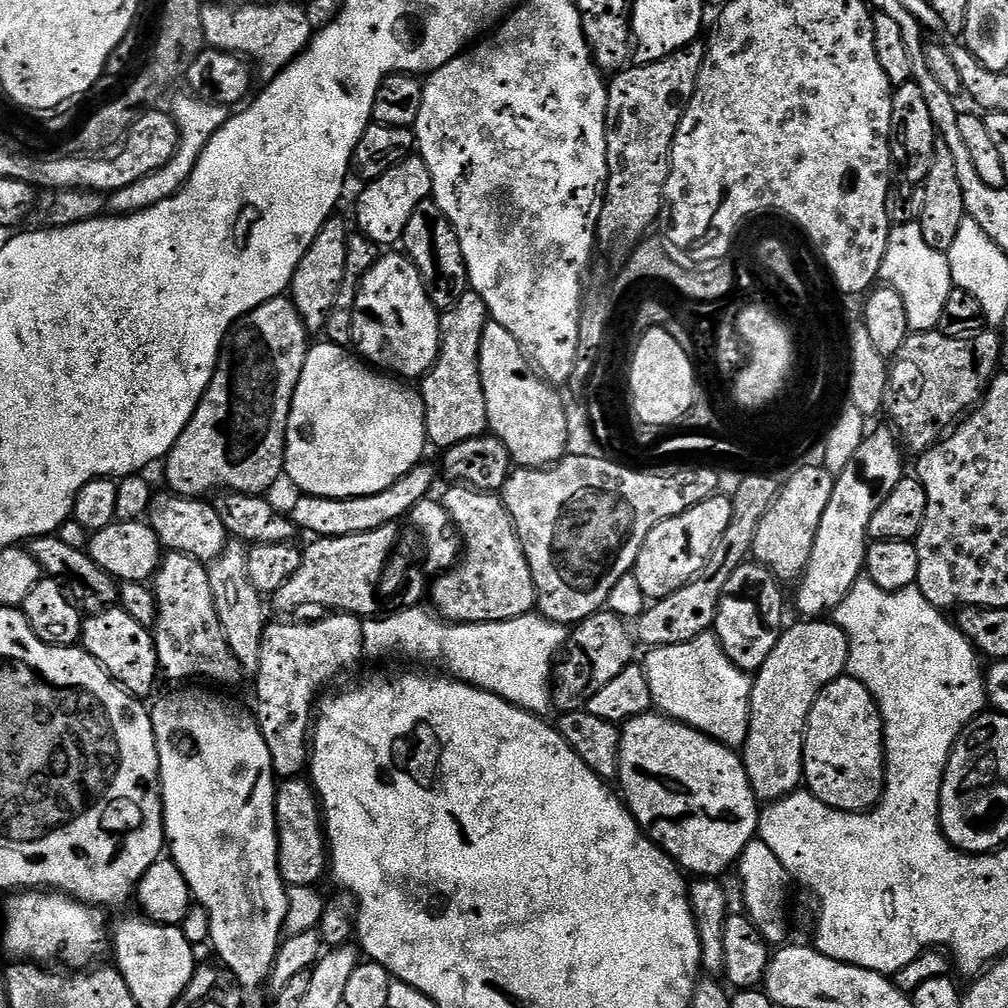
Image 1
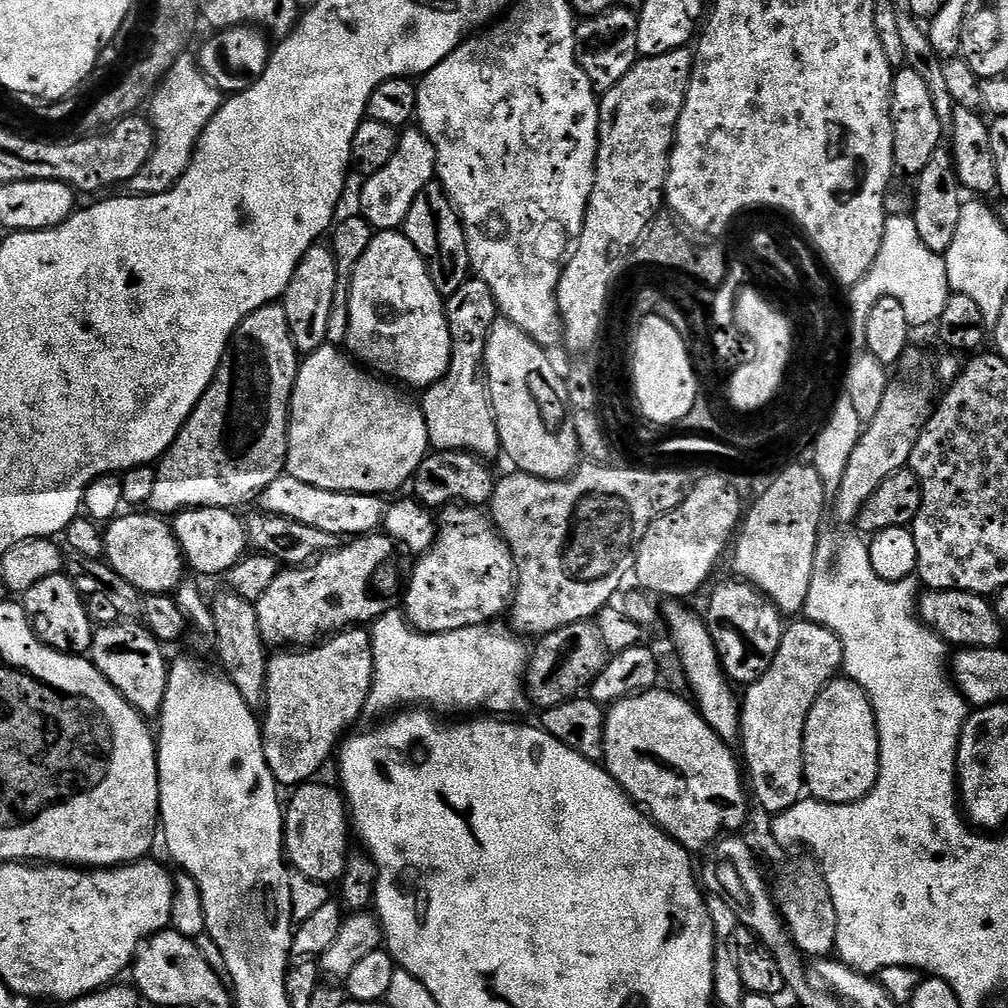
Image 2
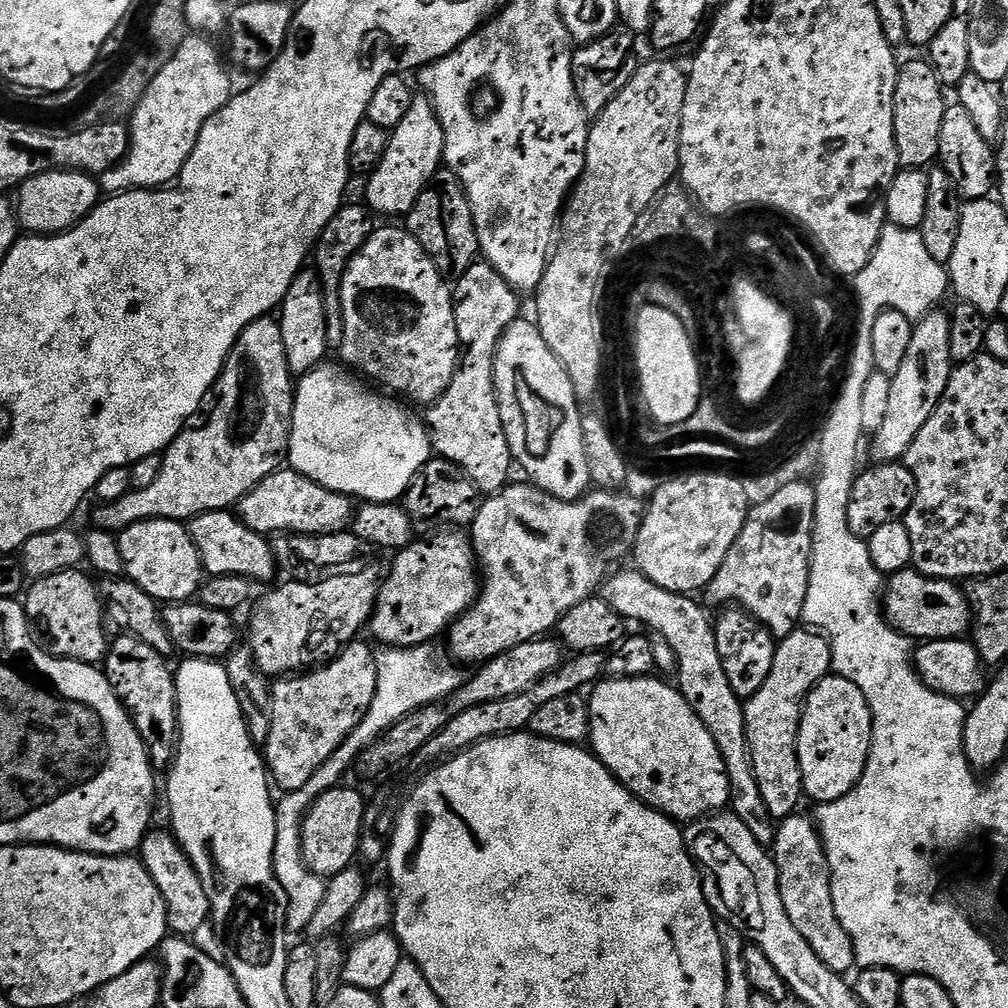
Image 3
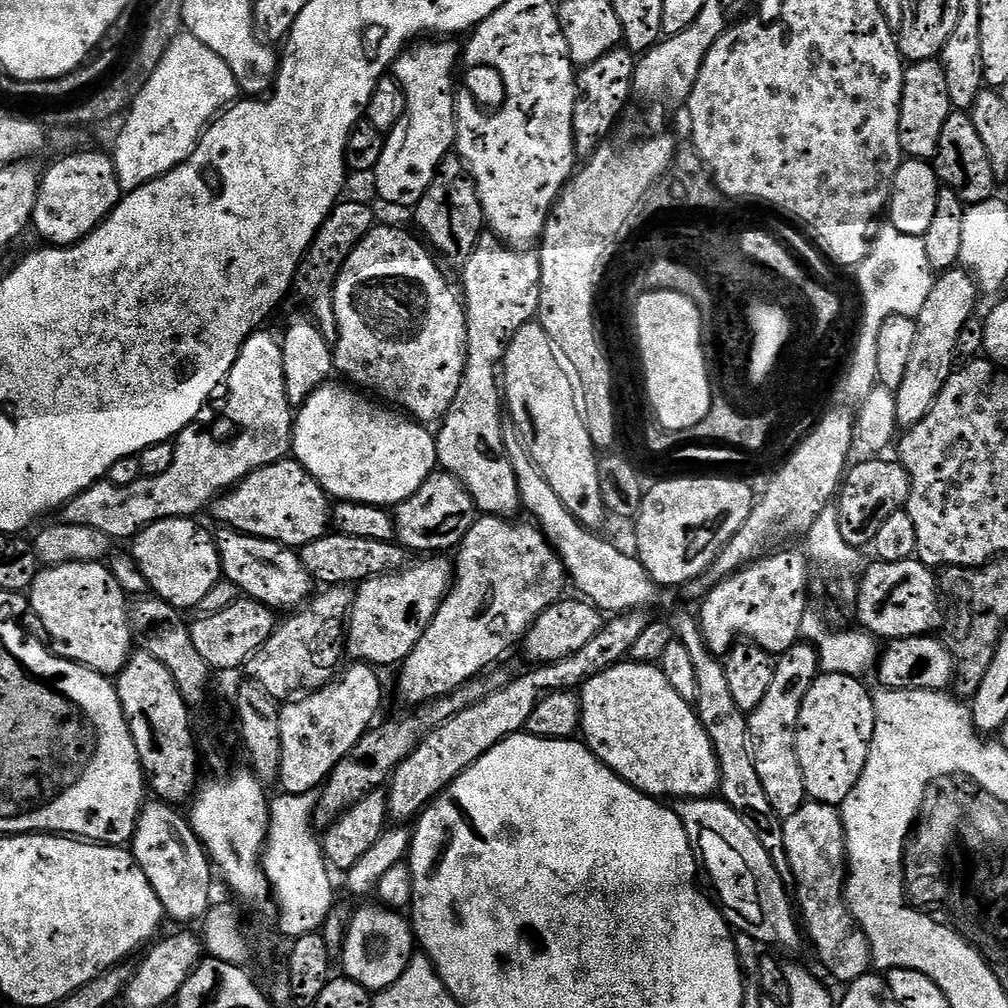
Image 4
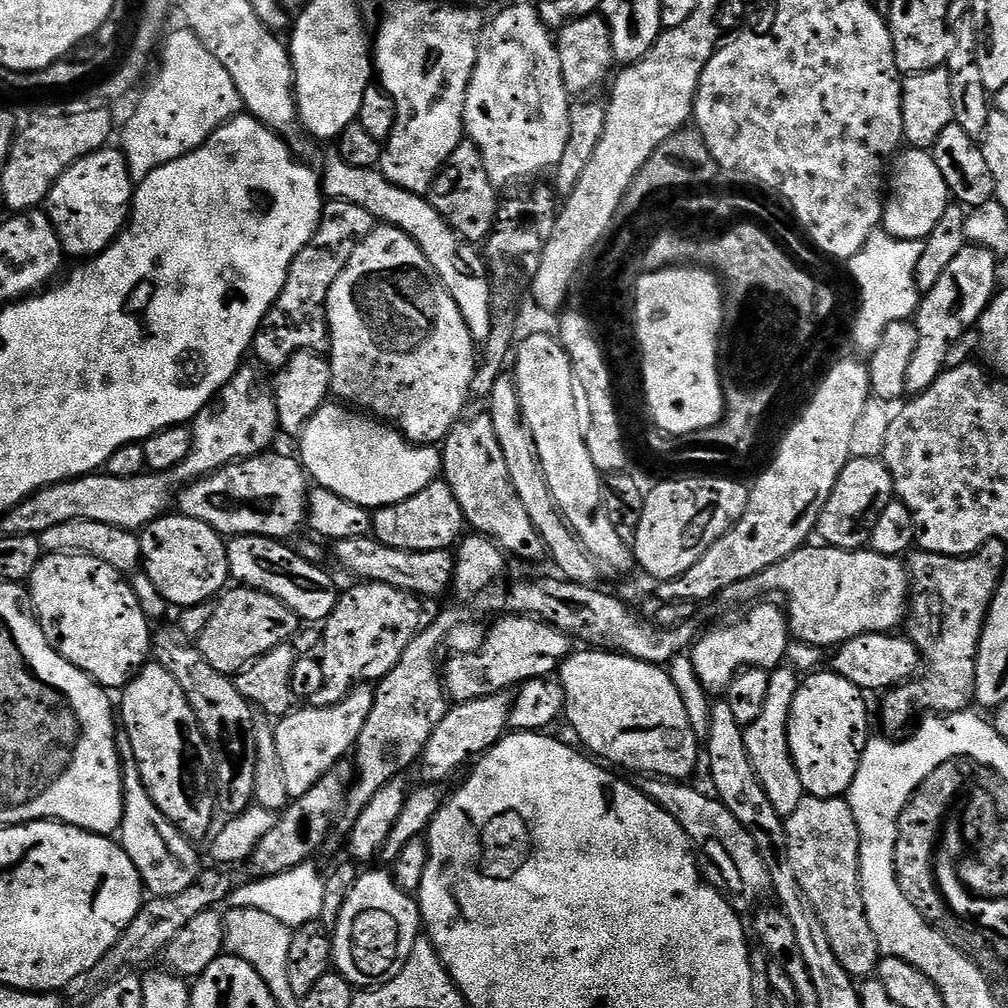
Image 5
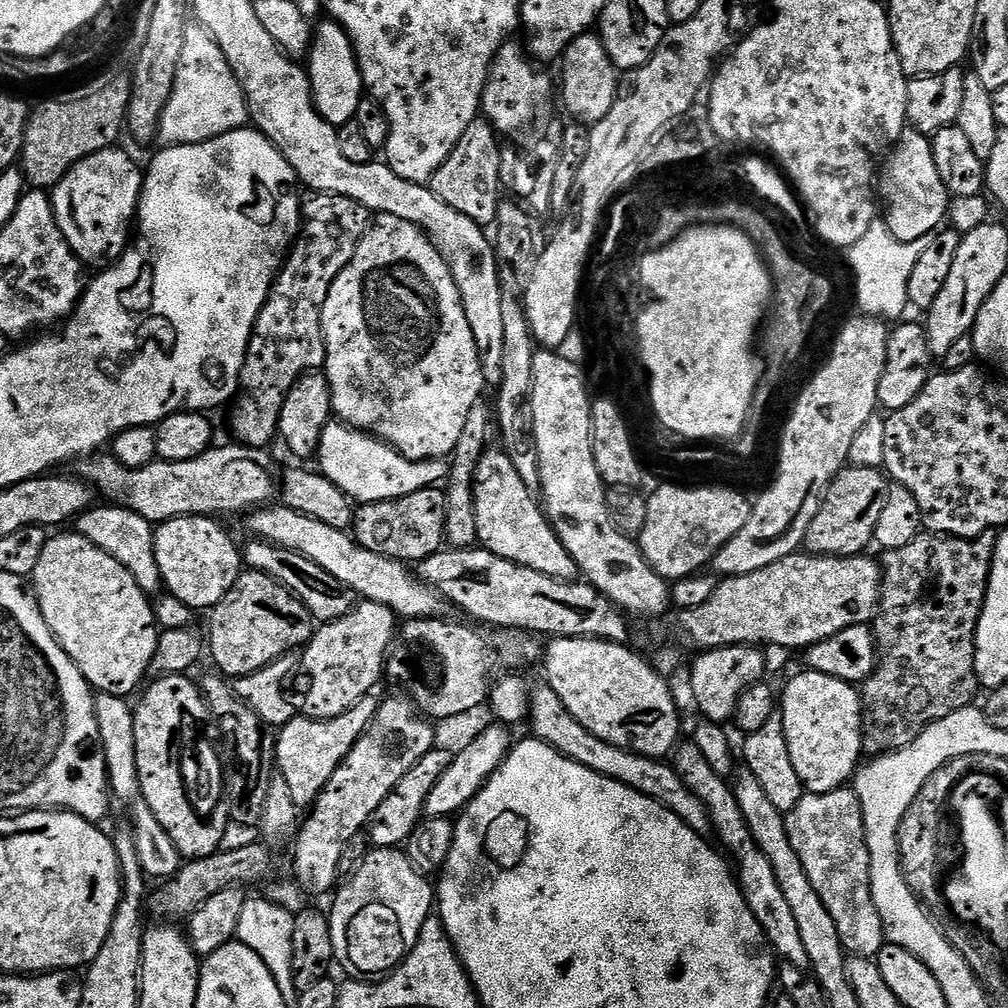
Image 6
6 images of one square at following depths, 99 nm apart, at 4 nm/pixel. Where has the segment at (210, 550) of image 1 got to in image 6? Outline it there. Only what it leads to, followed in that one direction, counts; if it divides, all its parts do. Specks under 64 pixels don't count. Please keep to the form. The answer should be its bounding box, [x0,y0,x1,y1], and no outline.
[242,542,358,622]

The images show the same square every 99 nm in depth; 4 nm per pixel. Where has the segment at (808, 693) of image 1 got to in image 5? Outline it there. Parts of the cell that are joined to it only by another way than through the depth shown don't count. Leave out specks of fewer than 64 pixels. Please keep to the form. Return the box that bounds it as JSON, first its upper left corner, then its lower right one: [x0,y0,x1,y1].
[744,666,806,818]

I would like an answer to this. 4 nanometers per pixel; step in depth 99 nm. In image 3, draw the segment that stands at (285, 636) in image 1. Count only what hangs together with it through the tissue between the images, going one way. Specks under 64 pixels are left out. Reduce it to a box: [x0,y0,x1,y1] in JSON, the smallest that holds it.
[262,643,378,793]

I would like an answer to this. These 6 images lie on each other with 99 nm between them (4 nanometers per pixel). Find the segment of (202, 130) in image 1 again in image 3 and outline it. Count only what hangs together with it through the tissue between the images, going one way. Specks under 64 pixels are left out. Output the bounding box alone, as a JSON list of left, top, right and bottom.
[98,34,232,193]

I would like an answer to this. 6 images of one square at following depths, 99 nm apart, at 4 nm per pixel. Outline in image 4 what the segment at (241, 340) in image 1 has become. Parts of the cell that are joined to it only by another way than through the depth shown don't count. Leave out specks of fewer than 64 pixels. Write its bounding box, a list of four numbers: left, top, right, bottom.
[58,330,294,542]

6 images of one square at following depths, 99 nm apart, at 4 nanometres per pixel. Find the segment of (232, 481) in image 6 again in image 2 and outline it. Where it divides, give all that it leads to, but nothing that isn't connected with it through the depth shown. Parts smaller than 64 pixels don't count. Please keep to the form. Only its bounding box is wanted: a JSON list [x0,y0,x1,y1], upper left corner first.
[258,475,389,538]

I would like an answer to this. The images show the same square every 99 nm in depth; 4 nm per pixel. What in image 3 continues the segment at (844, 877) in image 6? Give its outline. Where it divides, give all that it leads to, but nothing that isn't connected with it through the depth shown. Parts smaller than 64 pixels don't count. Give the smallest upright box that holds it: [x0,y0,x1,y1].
[770,814,857,974]

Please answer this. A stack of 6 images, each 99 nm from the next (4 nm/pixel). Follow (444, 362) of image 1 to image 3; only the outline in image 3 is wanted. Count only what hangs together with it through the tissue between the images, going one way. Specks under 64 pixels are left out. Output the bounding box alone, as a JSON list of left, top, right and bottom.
[426,262,521,494]

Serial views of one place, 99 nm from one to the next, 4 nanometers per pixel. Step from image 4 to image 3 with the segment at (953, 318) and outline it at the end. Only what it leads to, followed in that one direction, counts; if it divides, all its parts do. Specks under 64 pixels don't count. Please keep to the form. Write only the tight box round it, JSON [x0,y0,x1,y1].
[871,310,954,462]

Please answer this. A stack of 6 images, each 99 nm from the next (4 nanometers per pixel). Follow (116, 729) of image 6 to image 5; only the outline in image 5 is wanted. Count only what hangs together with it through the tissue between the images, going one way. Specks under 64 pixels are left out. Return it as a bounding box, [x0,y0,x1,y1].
[116,734,202,896]

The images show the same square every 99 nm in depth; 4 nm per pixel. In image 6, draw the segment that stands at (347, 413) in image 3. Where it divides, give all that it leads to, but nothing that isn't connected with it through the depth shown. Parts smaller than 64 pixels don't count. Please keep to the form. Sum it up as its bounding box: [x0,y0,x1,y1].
[319,422,448,504]

